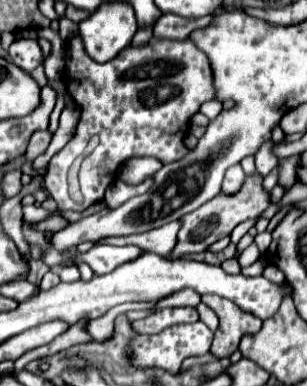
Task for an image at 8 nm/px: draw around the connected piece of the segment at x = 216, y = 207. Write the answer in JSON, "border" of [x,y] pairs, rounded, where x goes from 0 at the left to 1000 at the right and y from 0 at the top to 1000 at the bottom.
{"border":[[[827,443],[827,453],[801,453],[782,495],[769,495],[756,505],[710,500],[697,516],[684,516],[678,526],[664,526],[638,547],[625,547],[612,557],[593,557],[586,562],[593,588],[580,598],[580,630],[573,630],[573,645],[560,655],[560,671],[586,666],[586,661],[619,661],[619,655],[671,650],[678,635],[691,635],[697,624],[749,609],[756,593],[775,578],[788,578],[801,567],[840,567],[879,536],[879,495],[860,490],[853,469],[860,469],[860,459],[840,443]]]}

